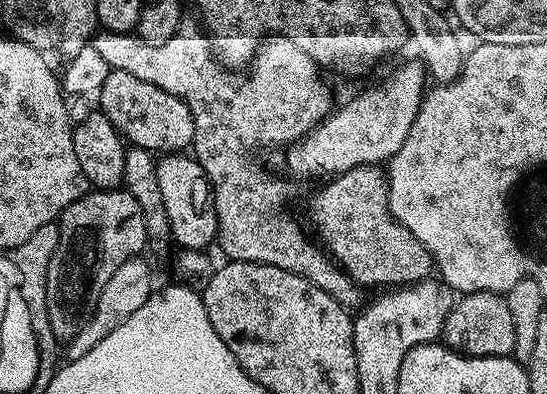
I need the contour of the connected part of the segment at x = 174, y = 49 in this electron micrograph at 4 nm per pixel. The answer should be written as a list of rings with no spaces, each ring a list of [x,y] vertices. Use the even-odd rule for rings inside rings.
[[[185,19],[179,30],[161,44],[146,42],[135,31],[105,32],[103,30],[97,31],[91,44],[94,50],[98,50],[98,54],[105,59],[109,69],[126,70],[126,74],[134,74],[134,78],[142,78],[142,82],[150,82],[150,86],[158,86],[166,90],[166,94],[174,94],[190,106],[194,118],[194,138],[190,148],[194,153],[194,159],[200,163],[202,170],[206,170],[208,181],[212,184],[212,197],[218,218],[216,240],[228,260],[258,262],[278,266],[282,270],[290,270],[290,274],[298,274],[306,278],[306,282],[314,282],[314,286],[326,290],[330,298],[334,298],[345,308],[359,309],[360,295],[362,295],[360,285],[342,272],[340,265],[324,251],[323,247],[313,243],[309,233],[307,231],[304,233],[284,213],[284,207],[288,204],[287,186],[272,176],[264,176],[263,170],[252,161],[255,152],[260,152],[263,148],[282,147],[283,149],[285,146],[291,146],[315,130],[321,120],[328,119],[334,105],[332,105],[331,90],[320,81],[321,65],[317,64],[314,58],[310,58],[310,54],[306,54],[302,46],[290,42],[288,36],[269,35],[257,47],[252,63],[247,65],[243,74],[236,70],[225,70],[210,47],[209,37],[202,31],[201,25],[195,19],[193,20]]]

